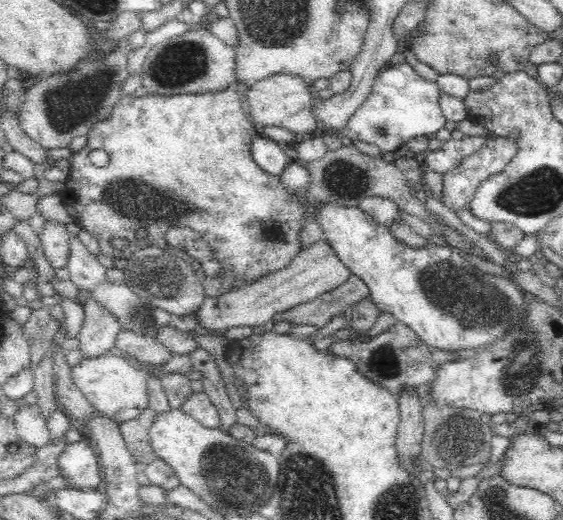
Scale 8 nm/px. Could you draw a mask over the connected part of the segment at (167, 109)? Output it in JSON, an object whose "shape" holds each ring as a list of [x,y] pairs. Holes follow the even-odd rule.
{"shape":[[[237,81],[231,82],[225,89],[221,89],[221,91],[207,91],[207,93],[177,93],[177,95],[154,95],[153,93],[149,93],[141,97],[137,97],[134,94],[125,95],[113,107],[108,118],[99,120],[95,127],[91,131],[88,131],[86,145],[80,150],[72,152],[65,188],[61,196],[70,217],[73,217],[74,221],[80,227],[83,227],[85,231],[89,231],[95,237],[99,243],[101,254],[113,261],[116,259],[127,260],[138,249],[145,246],[159,246],[164,251],[169,251],[172,255],[184,260],[187,257],[187,252],[177,248],[171,249],[171,246],[167,244],[166,233],[174,227],[190,227],[202,235],[202,239],[204,239],[205,243],[209,244],[209,248],[213,252],[213,258],[218,259],[223,266],[223,271],[225,272],[223,273],[223,277],[219,277],[219,279],[209,278],[207,279],[207,283],[205,283],[206,296],[218,297],[232,290],[233,283],[238,280],[241,280],[243,284],[252,285],[260,278],[283,270],[303,250],[300,233],[303,226],[307,223],[303,206],[301,206],[301,202],[297,200],[295,194],[289,194],[289,191],[285,190],[285,186],[283,186],[283,182],[281,182],[279,176],[271,175],[263,171],[253,161],[251,141],[256,133],[253,120],[249,117],[247,109],[243,105],[244,102],[239,97],[239,93],[237,93],[237,85]],[[93,149],[103,149],[103,151],[106,151],[109,155],[109,164],[104,167],[96,167],[93,165],[89,160],[89,156],[87,156]],[[141,231],[146,232],[146,237],[143,237],[143,239],[137,237]],[[113,237],[123,237],[123,239],[127,239],[129,245],[123,251],[117,251],[111,245],[111,239]]]}

